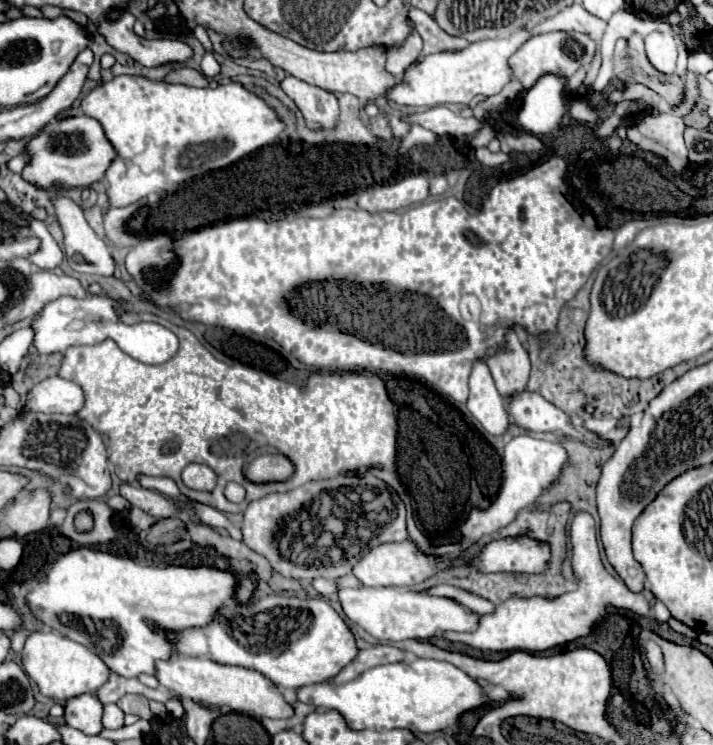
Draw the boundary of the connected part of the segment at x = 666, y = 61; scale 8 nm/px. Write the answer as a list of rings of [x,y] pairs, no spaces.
[[[652,32],[646,36],[646,54],[650,64],[662,74],[674,74],[676,70],[676,40],[670,32]]]

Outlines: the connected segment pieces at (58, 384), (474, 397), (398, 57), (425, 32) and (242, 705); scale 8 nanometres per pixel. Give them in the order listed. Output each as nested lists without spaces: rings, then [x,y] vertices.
[[[52,376],[36,384],[20,402],[24,412],[76,414],[84,408],[84,390],[70,380]]]
[[[476,362],[470,374],[470,398],[466,402],[472,416],[490,432],[496,436],[506,434],[510,428],[510,416],[506,412],[504,400],[492,380],[492,374],[488,372],[488,366],[484,362]]]
[[[412,30],[412,34],[408,36],[406,44],[400,48],[400,50],[390,50],[388,48],[388,60],[386,60],[386,70],[392,74],[392,76],[398,76],[414,58],[418,58],[422,50],[422,40],[418,36],[416,30]]]
[[[414,10],[409,12],[409,18],[414,20],[416,26],[420,26],[420,36],[422,40],[426,40],[426,46],[420,54],[420,58],[424,58],[426,54],[432,52],[442,52],[442,50],[456,50],[456,48],[464,48],[464,44],[468,44],[466,40],[448,36],[428,14],[424,14],[422,10]]]
[[[176,656],[172,660],[160,660],[156,678],[162,686],[174,690],[182,698],[206,704],[206,706],[228,706],[234,712],[250,712],[256,718],[274,718],[274,720],[288,720],[294,716],[292,704],[288,704],[278,690],[278,686],[268,680],[264,674],[244,668],[244,666],[230,666],[220,664],[210,658],[188,658]]]

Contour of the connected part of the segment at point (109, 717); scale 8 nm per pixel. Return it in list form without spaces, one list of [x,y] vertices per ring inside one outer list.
[[[104,704],[102,726],[104,728],[120,728],[120,726],[124,726],[124,712],[116,704]]]

